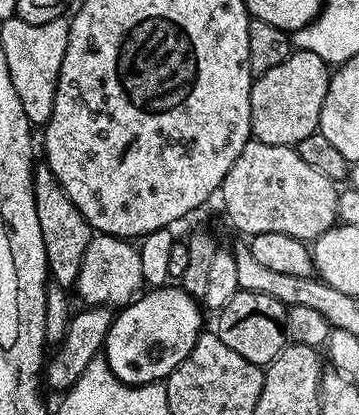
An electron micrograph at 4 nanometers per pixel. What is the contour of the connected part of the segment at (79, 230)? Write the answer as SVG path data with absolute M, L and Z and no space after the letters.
M35 166L34 200L36 217L40 220L40 237L44 237L44 253L49 278L64 288L73 288L78 282L84 251L88 249L92 238L92 228L88 225L84 213L80 213L80 209L72 205L72 197L64 193L60 181L56 181L56 173L52 173L52 169L48 166Z

